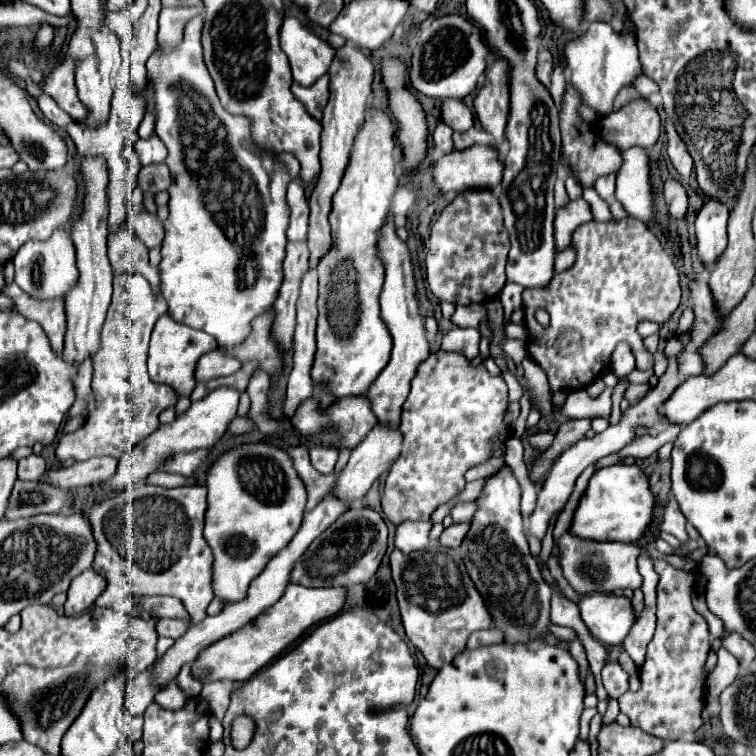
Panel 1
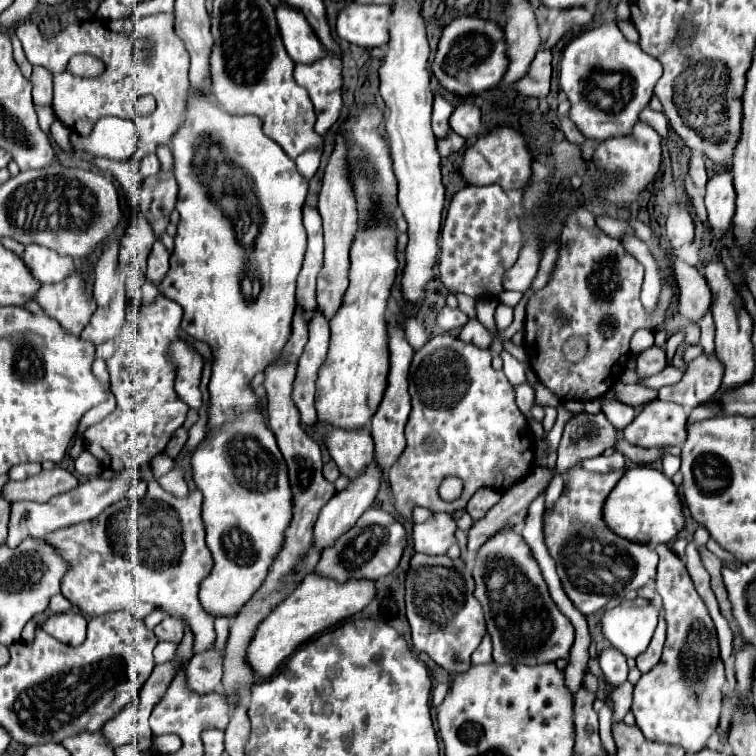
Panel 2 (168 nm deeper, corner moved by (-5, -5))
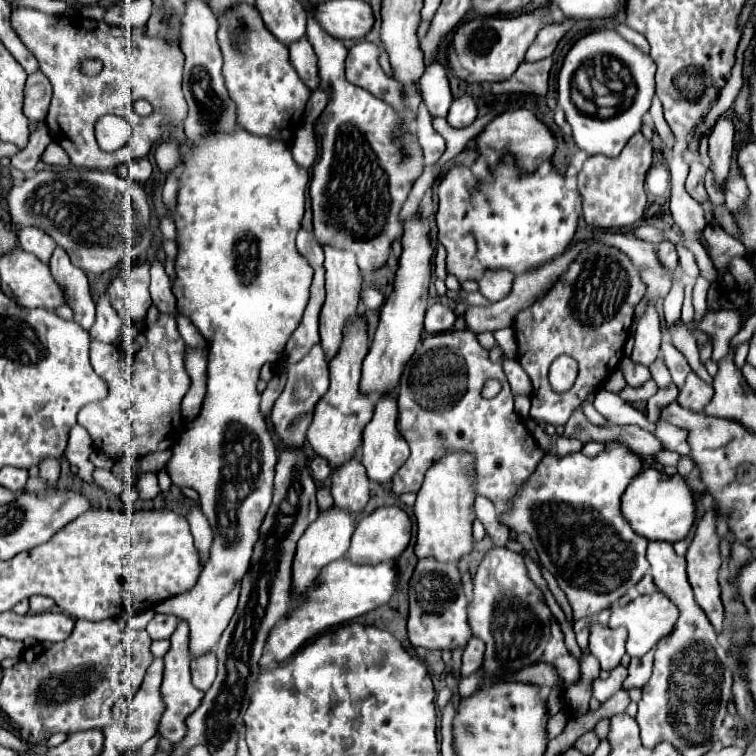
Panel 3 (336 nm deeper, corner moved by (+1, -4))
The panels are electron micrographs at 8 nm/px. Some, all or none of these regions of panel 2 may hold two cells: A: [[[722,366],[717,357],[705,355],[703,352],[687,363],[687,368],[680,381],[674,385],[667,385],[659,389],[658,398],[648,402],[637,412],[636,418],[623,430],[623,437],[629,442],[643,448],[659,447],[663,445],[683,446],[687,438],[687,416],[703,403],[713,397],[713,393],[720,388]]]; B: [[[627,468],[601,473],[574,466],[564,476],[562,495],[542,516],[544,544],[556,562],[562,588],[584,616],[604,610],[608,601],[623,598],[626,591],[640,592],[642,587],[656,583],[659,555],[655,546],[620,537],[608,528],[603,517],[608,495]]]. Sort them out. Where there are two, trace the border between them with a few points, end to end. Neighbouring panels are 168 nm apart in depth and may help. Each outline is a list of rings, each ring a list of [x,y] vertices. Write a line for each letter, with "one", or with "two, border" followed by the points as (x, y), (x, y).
A: two, border (657, 400), (676, 403), (688, 414)
B: one

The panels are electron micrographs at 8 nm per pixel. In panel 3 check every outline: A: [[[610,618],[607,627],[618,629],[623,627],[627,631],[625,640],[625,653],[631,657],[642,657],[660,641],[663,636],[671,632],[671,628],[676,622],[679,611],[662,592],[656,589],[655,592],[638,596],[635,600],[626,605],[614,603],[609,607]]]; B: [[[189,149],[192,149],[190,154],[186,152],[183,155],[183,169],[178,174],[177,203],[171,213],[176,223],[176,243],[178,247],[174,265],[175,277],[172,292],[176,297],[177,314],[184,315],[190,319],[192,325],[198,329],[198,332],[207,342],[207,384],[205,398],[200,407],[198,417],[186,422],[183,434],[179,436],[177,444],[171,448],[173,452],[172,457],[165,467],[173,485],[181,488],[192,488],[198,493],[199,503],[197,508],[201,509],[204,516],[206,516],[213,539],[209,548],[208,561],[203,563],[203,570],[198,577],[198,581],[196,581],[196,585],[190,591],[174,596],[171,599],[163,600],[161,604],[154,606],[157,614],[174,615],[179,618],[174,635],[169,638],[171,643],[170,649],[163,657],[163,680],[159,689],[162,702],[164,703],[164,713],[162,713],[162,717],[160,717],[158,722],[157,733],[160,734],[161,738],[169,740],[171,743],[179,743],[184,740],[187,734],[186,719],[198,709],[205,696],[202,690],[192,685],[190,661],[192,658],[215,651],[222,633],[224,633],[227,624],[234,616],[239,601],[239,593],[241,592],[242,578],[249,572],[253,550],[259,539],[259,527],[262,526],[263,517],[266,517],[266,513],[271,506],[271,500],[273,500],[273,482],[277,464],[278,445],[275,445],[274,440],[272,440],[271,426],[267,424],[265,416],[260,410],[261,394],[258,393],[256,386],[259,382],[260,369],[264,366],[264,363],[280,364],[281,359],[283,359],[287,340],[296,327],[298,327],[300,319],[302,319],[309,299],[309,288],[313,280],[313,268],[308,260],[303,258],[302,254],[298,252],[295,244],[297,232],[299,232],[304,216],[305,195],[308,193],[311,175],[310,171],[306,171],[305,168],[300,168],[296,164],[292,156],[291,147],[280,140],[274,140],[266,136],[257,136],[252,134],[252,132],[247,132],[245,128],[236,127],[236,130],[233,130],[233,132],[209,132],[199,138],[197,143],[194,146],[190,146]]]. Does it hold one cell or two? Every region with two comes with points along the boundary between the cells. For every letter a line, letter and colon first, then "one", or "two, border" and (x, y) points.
A: one
B: two, border (179, 619), (182, 618), (188, 627), (189, 639), (187, 646), (191, 658)

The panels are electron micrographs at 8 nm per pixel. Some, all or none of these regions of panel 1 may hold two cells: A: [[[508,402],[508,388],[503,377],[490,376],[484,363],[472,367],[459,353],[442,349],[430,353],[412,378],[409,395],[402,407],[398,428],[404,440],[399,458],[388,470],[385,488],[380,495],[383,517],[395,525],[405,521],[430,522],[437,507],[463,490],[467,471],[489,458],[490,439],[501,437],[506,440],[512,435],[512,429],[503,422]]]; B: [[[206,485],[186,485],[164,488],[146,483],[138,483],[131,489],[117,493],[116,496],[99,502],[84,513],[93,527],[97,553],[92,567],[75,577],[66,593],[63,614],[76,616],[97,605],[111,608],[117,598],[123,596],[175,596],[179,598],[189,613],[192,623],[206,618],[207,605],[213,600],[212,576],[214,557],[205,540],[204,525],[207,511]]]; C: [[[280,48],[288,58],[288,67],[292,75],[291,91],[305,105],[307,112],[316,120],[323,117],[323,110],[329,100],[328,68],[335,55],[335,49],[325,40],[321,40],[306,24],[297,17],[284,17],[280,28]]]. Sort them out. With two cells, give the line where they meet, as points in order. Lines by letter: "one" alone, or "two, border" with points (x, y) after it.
A: one
B: two, border (91, 567), (106, 579), (106, 585), (94, 601), (95, 604)
C: two, border (327, 74), (323, 74), (309, 86), (303, 86), (296, 82), (293, 83)

